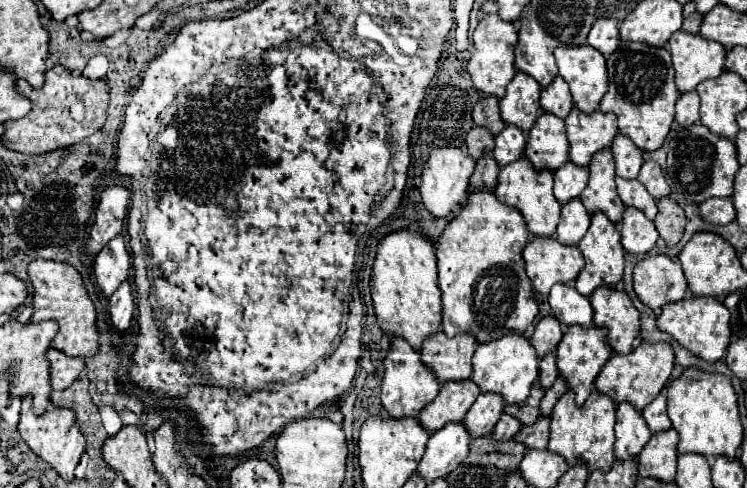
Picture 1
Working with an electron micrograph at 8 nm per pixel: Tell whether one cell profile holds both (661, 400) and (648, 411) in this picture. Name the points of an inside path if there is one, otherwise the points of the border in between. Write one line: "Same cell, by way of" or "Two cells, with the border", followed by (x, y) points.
Same cell, by way of (654, 407)

